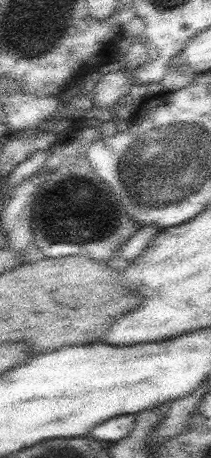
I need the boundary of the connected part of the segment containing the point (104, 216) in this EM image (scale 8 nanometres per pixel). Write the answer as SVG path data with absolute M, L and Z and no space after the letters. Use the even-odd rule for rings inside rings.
M83 118L83 126L70 134L61 133L53 149L47 153L43 172L44 188L37 194L31 213L33 228L33 245L43 258L85 257L107 262L118 257L119 250L135 233L139 231L137 222L133 222L121 206L121 202L113 189L93 170L87 156L87 149L97 140L103 138L99 132L99 122L93 118Z

